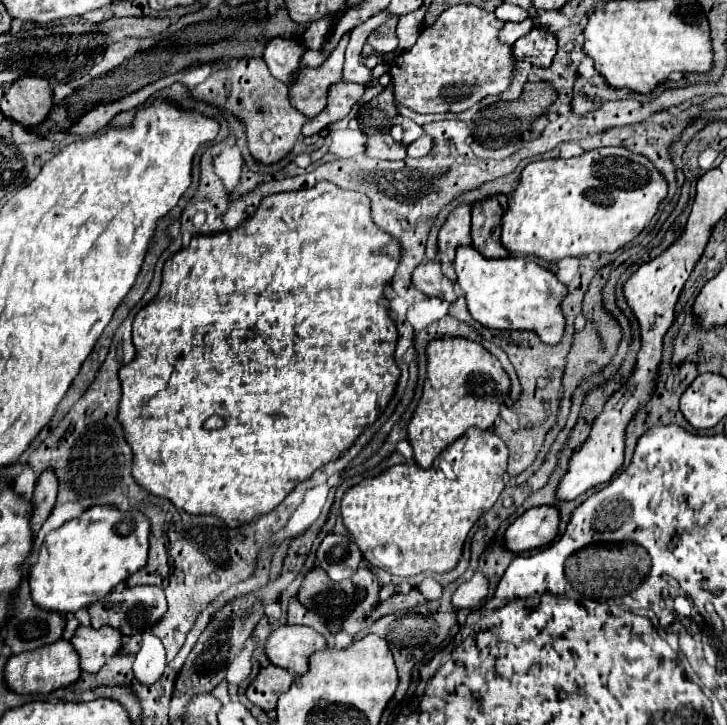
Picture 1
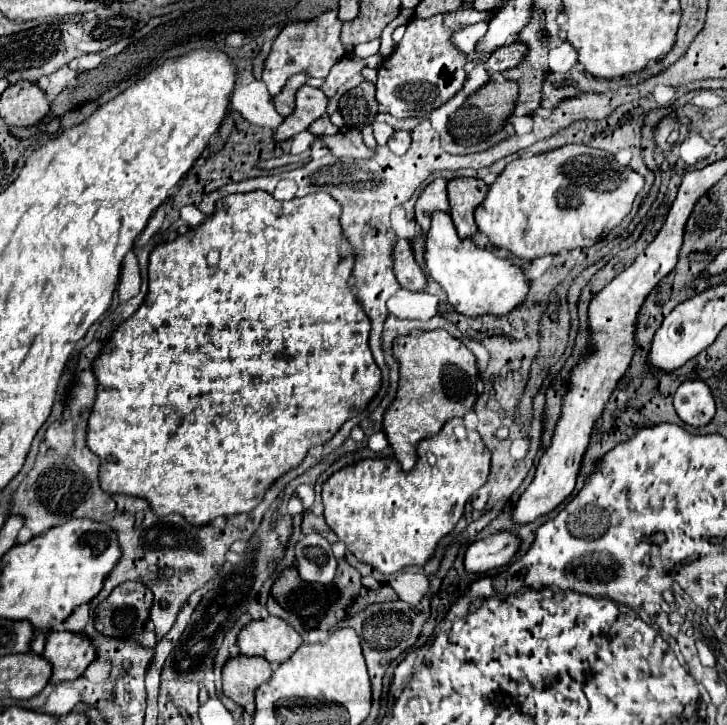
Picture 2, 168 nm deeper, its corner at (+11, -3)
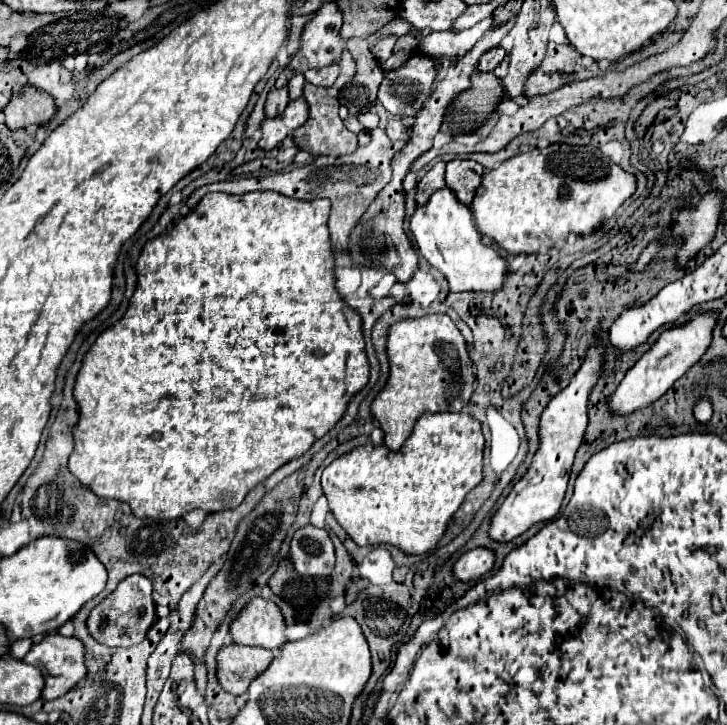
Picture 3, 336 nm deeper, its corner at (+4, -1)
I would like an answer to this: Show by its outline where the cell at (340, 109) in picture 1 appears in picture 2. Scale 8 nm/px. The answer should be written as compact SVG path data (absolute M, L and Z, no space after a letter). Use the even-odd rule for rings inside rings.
M301 86L297 92L297 106L291 116L283 120L283 124L275 132L275 140L287 140L293 138L295 134L303 132L309 128L311 122L321 118L327 110L329 98L323 94L321 88L311 88L311 86Z

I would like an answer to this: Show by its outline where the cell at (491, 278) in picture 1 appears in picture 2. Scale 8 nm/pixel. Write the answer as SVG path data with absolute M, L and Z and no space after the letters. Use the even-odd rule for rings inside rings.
M435 212L431 218L431 230L425 238L425 260L427 260L427 268L429 268L429 274L433 276L433 280L437 280L441 284L441 288L447 292L449 304L467 318L477 318L477 316L487 316L487 314L507 316L509 312L513 312L517 306L523 304L523 300L529 292L529 282L519 266L509 266L509 260L493 254L491 250L479 248L471 238L461 240L457 236L457 230L455 230L449 214L443 214L443 212Z

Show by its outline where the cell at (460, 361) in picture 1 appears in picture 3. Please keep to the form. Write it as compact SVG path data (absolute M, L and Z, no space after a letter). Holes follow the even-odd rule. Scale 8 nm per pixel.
M428 314L422 318L406 318L388 328L388 340L386 340L386 352L390 360L390 378L386 386L376 394L370 408L374 418L380 422L380 428L384 432L384 444L392 450L398 450L408 434L412 432L412 426L416 424L416 418L424 412L460 412L474 392L474 370L472 360L466 350L466 340L456 328L456 324L446 314Z

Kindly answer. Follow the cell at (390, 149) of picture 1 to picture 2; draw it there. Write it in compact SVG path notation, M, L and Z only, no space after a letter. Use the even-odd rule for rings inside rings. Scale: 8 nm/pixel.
M345 132L345 134L335 134L335 136L323 136L327 142L329 150L337 158L371 158L373 150L365 146L363 136L357 132Z

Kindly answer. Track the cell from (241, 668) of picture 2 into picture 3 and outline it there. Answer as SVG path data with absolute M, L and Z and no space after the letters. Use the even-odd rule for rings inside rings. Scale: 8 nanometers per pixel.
M222 646L216 654L216 678L226 692L242 696L248 690L252 678L270 666L272 658L274 654L270 650L256 646Z

